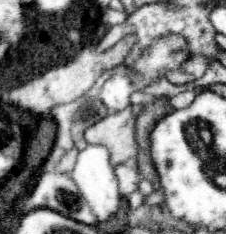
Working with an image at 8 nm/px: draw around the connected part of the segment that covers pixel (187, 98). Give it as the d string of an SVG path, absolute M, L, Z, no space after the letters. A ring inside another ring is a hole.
M188 88L188 90L184 90L184 92L176 94L176 96L172 96L172 98L170 98L170 104L172 104L174 108L188 108L188 106L194 102L194 98L196 98L200 92L204 92L204 90L206 90L206 88L202 88L202 90Z

